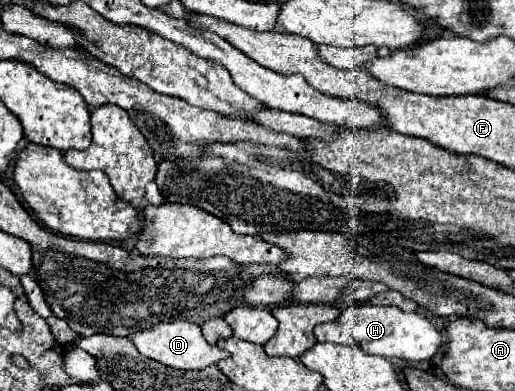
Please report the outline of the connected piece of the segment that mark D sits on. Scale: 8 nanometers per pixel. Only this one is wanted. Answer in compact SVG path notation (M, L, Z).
M171 321L171 323L161 323L155 325L153 329L141 331L133 337L135 347L139 349L141 355L155 359L167 367L173 369L183 369L183 371L195 371L195 369L207 369L215 365L221 359L227 359L227 351L219 349L217 345L209 345L201 333L201 327L189 321Z

